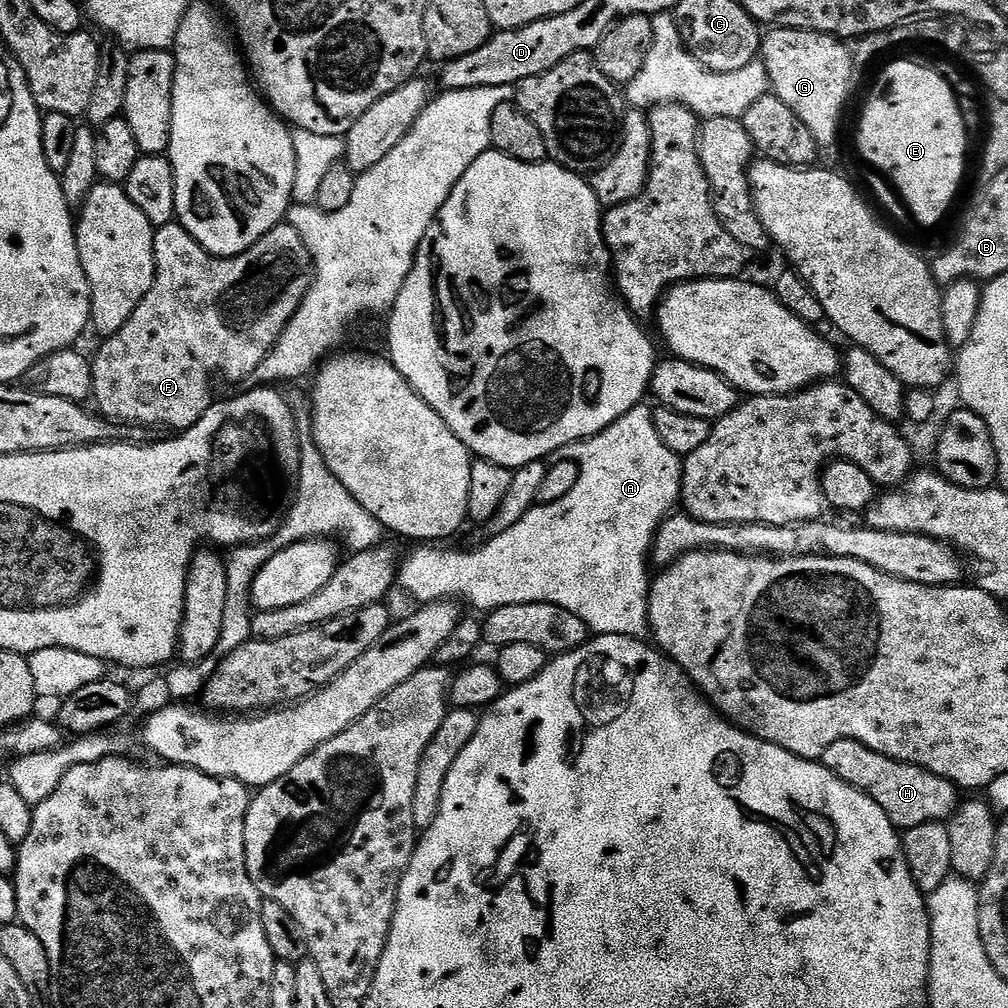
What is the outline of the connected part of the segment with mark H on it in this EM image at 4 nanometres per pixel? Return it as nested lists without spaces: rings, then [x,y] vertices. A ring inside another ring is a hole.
[[[839,740],[834,742],[834,746],[826,746],[822,763],[835,776],[842,778],[842,782],[874,798],[874,802],[878,802],[878,806],[886,812],[886,818],[890,818],[898,830],[922,826],[935,820],[947,821],[962,799],[956,785],[946,778],[925,768],[886,758],[886,754],[878,754],[878,750],[870,750],[870,746],[862,746],[862,742],[857,740]]]

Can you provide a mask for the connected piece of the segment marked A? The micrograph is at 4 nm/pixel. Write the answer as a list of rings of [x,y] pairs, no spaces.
[[[641,406],[622,414],[606,430],[602,430],[597,436],[591,436],[588,440],[579,440],[577,444],[571,445],[571,455],[580,465],[580,477],[574,490],[566,494],[566,498],[558,498],[553,504],[537,504],[529,510],[522,522],[514,522],[510,530],[506,530],[497,536],[488,536],[485,544],[472,548],[469,552],[455,552],[454,549],[444,546],[420,546],[417,552],[409,554],[398,568],[398,584],[404,587],[414,599],[420,600],[421,605],[433,604],[435,600],[450,600],[463,602],[465,605],[473,604],[481,614],[487,614],[501,608],[502,606],[518,606],[519,604],[533,604],[534,602],[550,602],[554,606],[562,606],[562,610],[570,610],[570,614],[582,618],[586,622],[589,633],[597,636],[631,636],[633,638],[644,638],[649,635],[648,627],[648,590],[650,587],[649,553],[652,551],[652,541],[656,539],[656,529],[666,517],[677,507],[680,500],[680,479],[684,473],[681,457],[674,454],[674,450],[667,448],[658,438],[658,432],[654,430],[652,422],[652,408]]]

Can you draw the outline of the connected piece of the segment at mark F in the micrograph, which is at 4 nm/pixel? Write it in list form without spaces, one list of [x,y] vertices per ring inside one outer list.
[[[173,222],[156,229],[154,258],[156,259],[156,277],[154,278],[154,286],[150,286],[150,294],[146,294],[146,298],[142,298],[142,302],[138,302],[138,310],[134,310],[134,314],[130,314],[130,322],[126,322],[126,326],[122,326],[122,330],[118,330],[118,334],[107,337],[101,343],[104,345],[97,350],[96,360],[94,356],[91,361],[91,399],[96,400],[97,406],[95,405],[95,407],[98,409],[99,415],[105,416],[108,420],[115,420],[117,424],[147,426],[149,429],[152,427],[187,430],[195,426],[206,414],[206,410],[212,407],[214,403],[212,379],[215,376],[221,376],[224,380],[245,379],[247,381],[254,374],[254,370],[258,370],[258,366],[264,361],[266,354],[270,354],[270,350],[276,345],[282,330],[286,328],[290,318],[294,318],[298,306],[302,306],[302,302],[310,290],[314,275],[312,256],[306,250],[298,230],[294,230],[286,222],[280,223],[274,230],[267,232],[262,239],[254,242],[254,246],[250,246],[250,250],[237,256],[211,256],[181,224]]]

